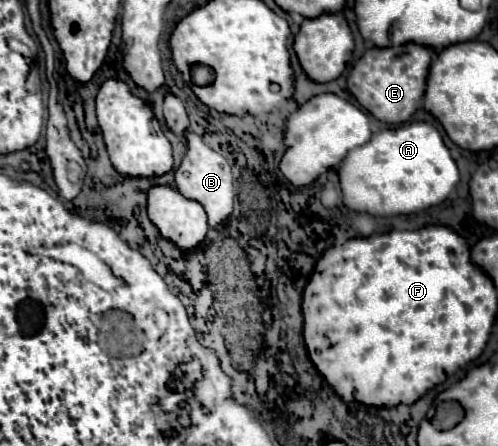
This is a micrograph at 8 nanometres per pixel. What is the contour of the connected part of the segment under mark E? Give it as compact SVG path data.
M408 43L400 47L386 47L386 49L368 49L364 57L352 67L348 75L348 91L356 97L356 101L370 111L382 123L406 123L412 113L418 109L426 77L430 69L430 53L426 47Z

